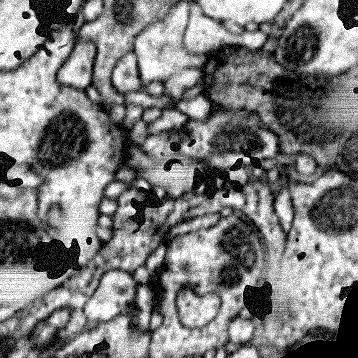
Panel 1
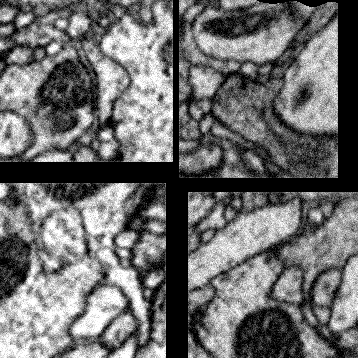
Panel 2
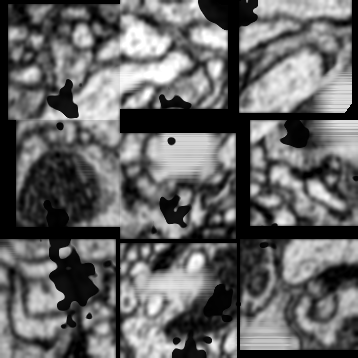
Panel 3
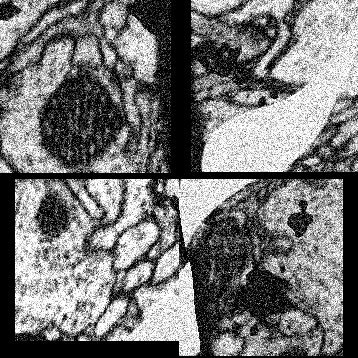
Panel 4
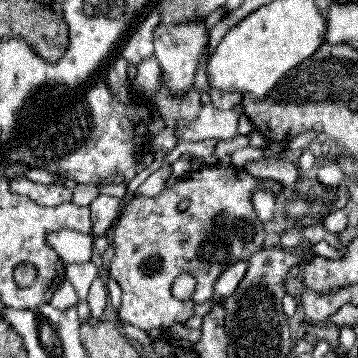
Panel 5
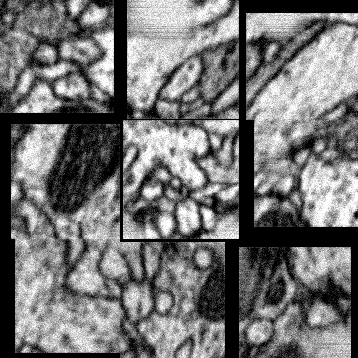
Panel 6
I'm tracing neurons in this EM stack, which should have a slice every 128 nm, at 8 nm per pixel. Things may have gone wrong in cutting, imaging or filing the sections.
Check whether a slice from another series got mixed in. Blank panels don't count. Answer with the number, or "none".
none

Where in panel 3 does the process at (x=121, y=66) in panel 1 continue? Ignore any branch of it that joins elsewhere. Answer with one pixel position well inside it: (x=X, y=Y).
(x=71, y=69)

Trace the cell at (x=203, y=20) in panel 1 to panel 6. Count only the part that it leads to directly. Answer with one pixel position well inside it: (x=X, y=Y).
(x=186, y=76)

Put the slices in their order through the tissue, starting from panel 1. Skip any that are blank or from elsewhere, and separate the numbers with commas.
1, 2, 4, 6, 3, 5

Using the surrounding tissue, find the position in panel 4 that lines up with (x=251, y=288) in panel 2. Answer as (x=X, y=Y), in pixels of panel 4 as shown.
(x=52, y=64)

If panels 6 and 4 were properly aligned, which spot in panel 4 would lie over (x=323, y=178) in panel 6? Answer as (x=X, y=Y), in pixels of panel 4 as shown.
(x=280, y=200)

